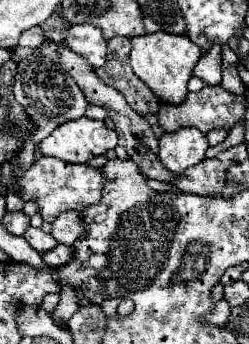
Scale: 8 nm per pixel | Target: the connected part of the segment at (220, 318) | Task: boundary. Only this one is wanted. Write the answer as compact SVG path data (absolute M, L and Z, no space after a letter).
M219 300L215 306L213 306L213 310L207 314L207 316L203 316L201 318L201 322L209 322L209 324L213 324L213 326L223 326L227 320L229 320L229 304L225 302L225 300Z

